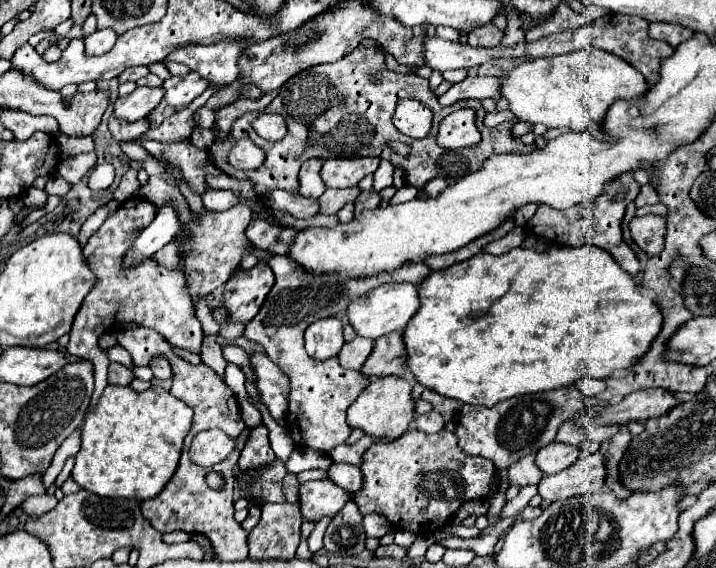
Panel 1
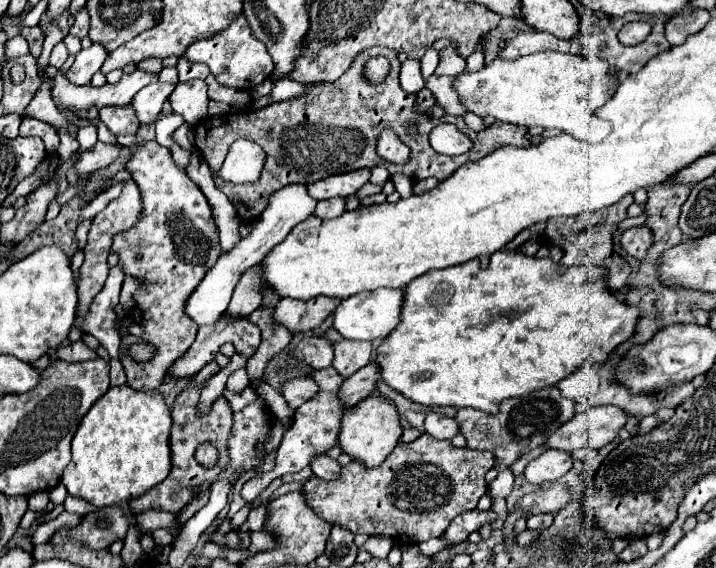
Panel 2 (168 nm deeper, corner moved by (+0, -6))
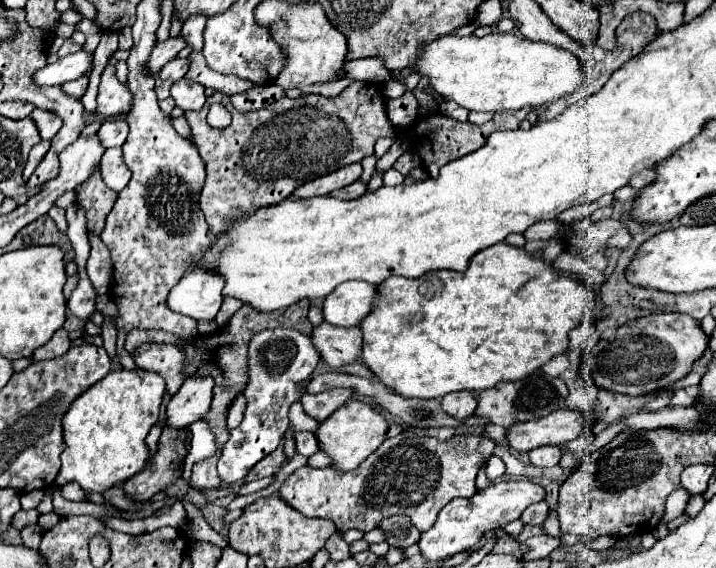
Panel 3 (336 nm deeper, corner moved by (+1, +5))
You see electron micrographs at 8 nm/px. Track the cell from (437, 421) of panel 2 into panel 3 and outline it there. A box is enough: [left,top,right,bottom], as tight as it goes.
[439,391,475,421]

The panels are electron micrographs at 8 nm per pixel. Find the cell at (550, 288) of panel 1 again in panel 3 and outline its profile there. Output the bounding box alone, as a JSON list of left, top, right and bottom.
[361,243,603,399]

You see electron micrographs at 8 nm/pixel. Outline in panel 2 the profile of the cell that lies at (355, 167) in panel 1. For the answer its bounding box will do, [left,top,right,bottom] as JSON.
[308,170,370,200]

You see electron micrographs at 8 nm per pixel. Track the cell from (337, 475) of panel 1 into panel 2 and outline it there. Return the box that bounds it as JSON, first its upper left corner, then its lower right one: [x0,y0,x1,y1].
[310,454,340,480]

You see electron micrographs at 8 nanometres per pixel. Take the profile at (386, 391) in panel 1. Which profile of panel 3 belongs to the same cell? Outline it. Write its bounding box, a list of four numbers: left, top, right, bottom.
[317,399,387,471]

